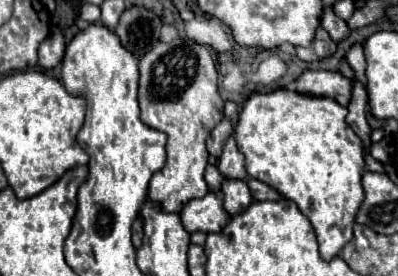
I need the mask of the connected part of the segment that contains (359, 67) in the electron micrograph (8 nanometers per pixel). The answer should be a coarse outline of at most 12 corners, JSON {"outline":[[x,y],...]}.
{"outline":[[354,43],[346,59],[358,81],[366,85],[366,61],[362,43]]}

